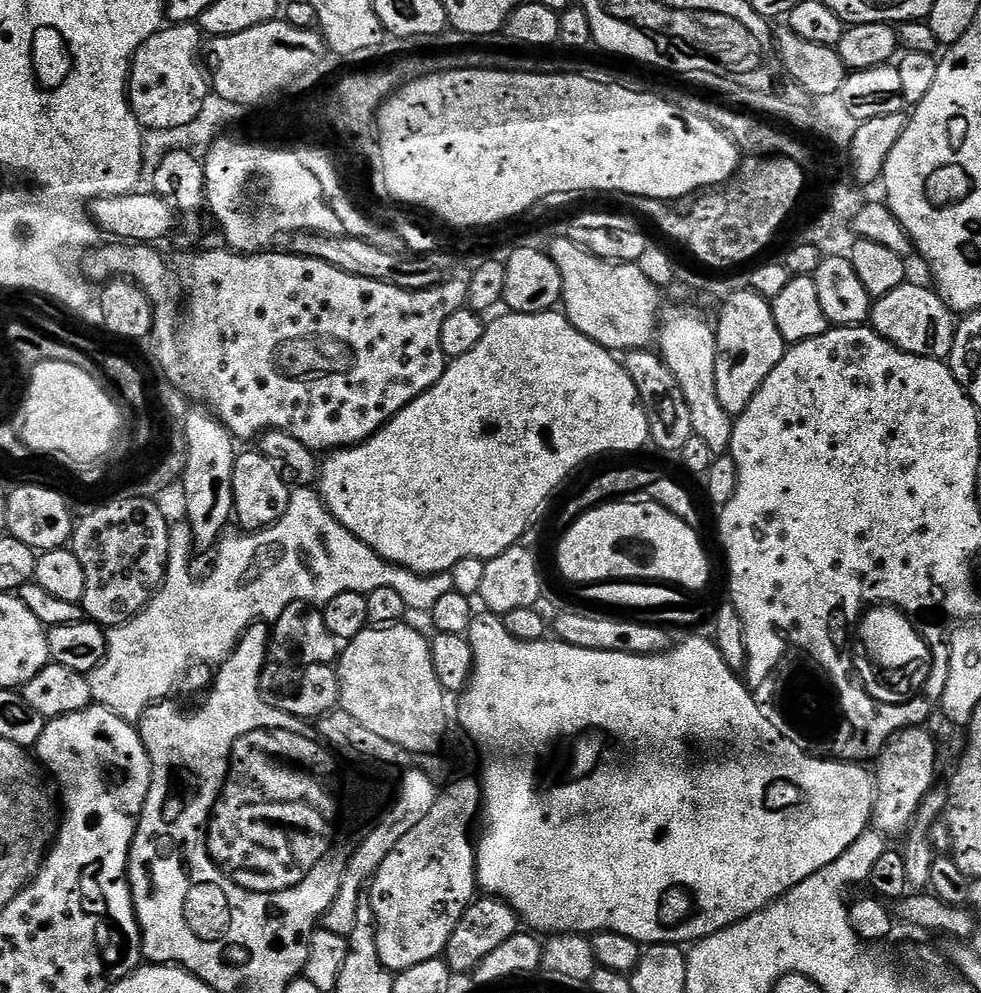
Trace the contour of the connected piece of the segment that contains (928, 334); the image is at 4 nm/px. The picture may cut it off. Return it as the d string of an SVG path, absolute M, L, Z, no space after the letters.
M906 282L890 290L890 294L879 297L872 305L870 327L873 332L886 338L904 352L925 356L931 360L947 361L954 346L958 320L952 309L948 307L948 303L940 297L940 293L931 287L928 288Z

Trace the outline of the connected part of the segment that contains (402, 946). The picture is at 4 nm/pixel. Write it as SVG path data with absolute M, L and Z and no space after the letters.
M433 806L430 813L390 851L370 881L378 958L393 974L441 959L448 951L450 934L478 896L478 848L472 845L470 826L440 820L440 806Z

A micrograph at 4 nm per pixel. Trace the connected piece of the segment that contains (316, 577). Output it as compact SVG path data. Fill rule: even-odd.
M315 487L292 488L292 497L286 514L261 532L249 532L240 536L225 535L219 541L216 565L208 572L205 580L195 580L188 569L188 559L194 553L192 534L187 523L173 523L170 534L170 554L168 573L159 592L151 602L132 620L107 629L106 654L104 660L88 676L93 701L99 707L109 708L118 718L129 722L139 722L145 708L167 701L168 696L188 675L188 669L197 662L209 666L219 666L236 649L242 633L257 622L275 622L286 610L286 606L305 600L308 604L323 606L330 598L338 598L343 592L363 592L374 590L395 590L402 598L405 609L431 613L434 602L439 602L446 594L453 592L452 573L436 572L433 576L422 576L384 560L366 542L362 542L350 530L346 530L334 518L334 514L320 499Z

